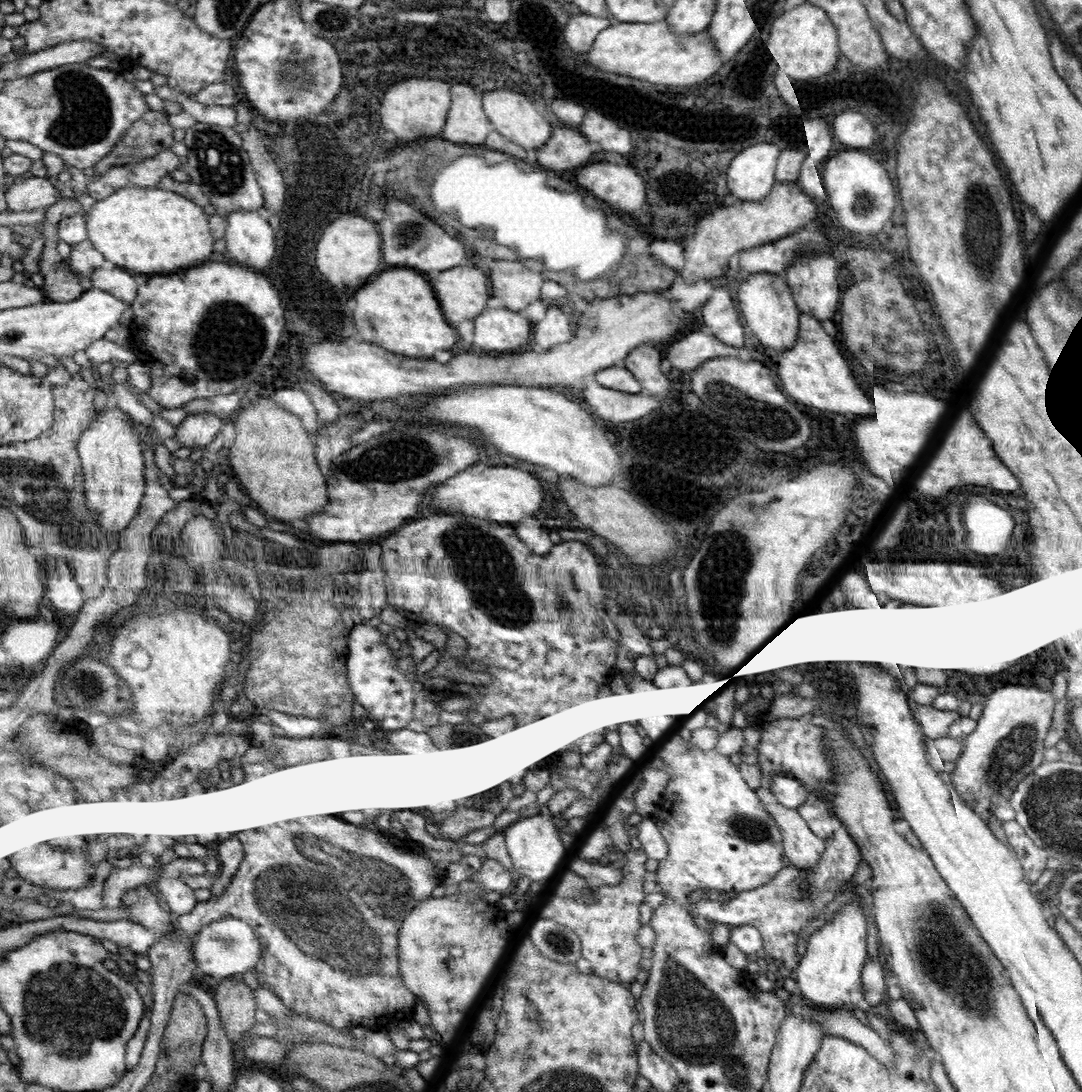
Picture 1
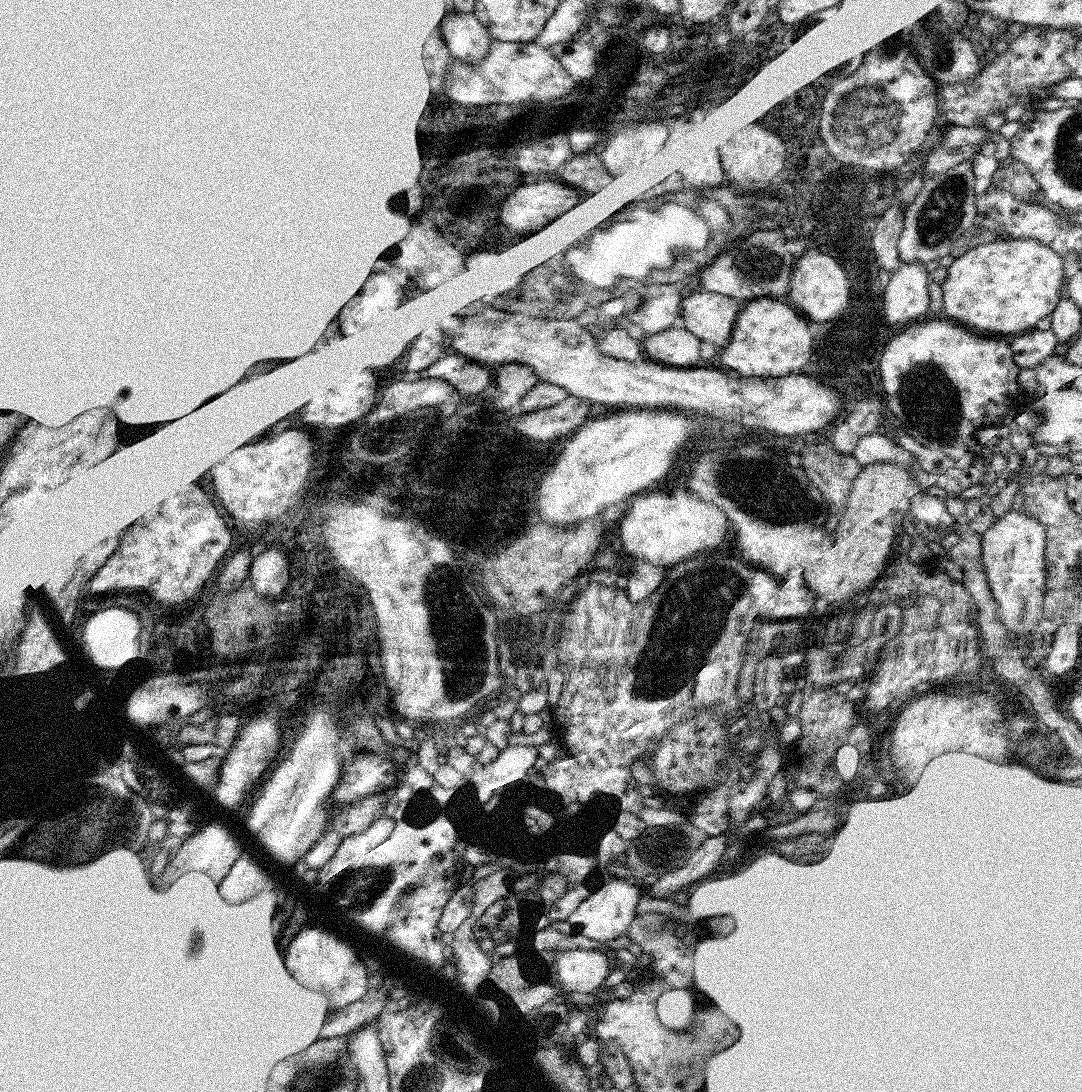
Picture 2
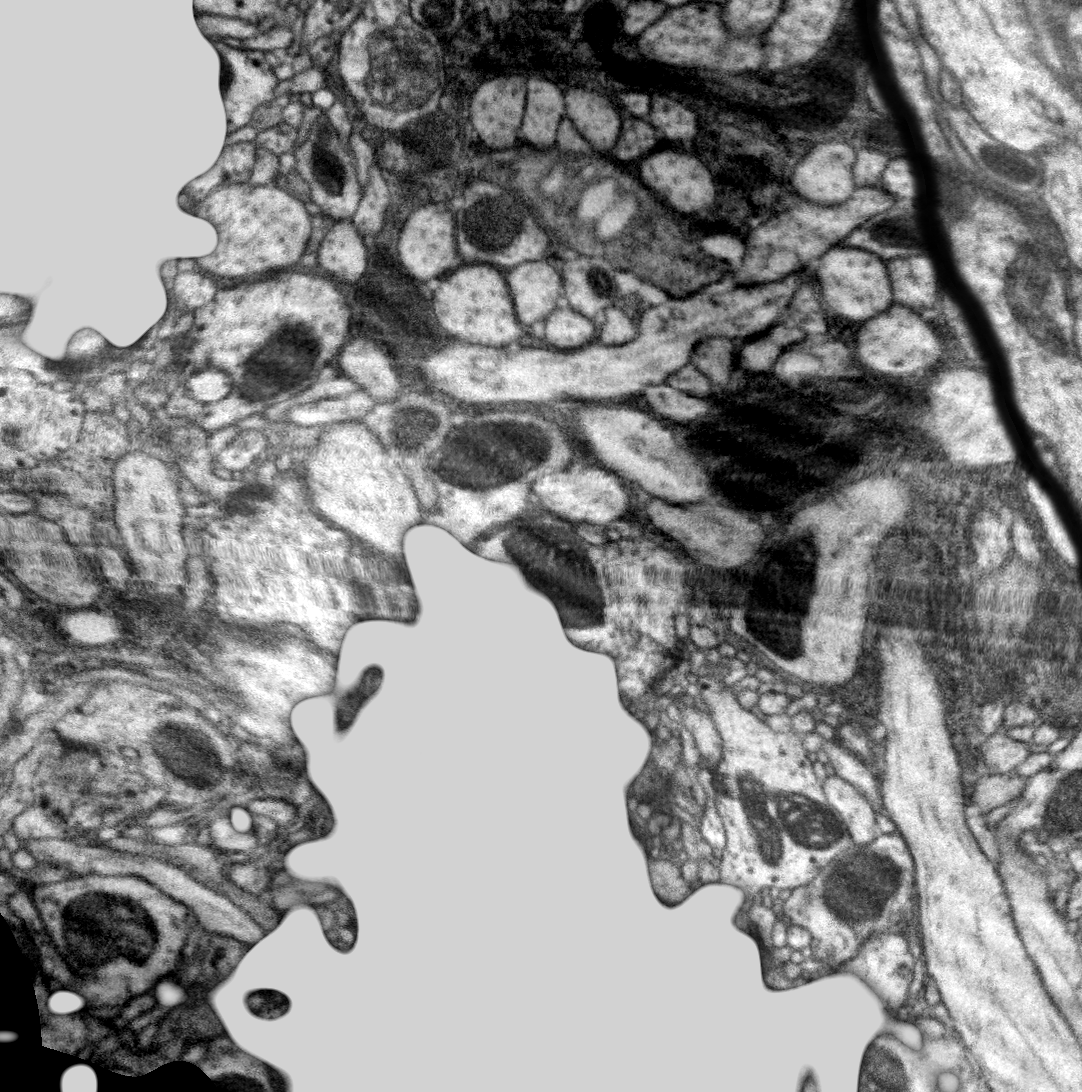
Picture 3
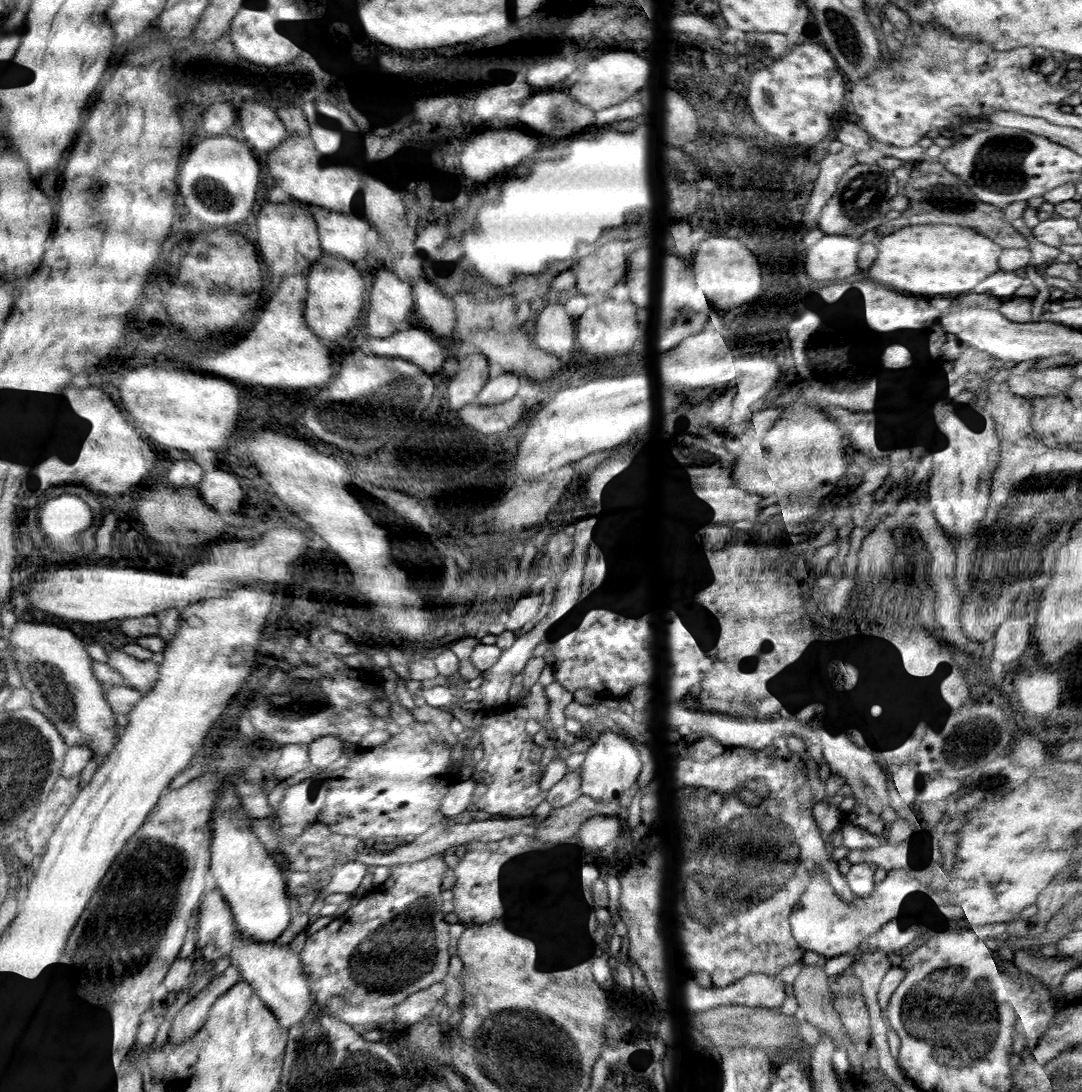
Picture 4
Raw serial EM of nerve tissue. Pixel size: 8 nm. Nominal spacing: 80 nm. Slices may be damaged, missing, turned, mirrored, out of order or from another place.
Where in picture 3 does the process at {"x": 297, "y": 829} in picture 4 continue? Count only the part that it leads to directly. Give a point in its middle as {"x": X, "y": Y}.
{"x": 854, "y": 807}

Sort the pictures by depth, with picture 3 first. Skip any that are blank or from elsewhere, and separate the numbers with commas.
3, 2, 1, 4

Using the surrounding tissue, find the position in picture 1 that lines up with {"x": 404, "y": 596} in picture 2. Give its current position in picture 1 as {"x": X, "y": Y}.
{"x": 767, "y": 564}

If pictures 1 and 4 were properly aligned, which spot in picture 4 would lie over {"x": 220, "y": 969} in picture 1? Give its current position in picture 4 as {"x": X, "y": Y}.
{"x": 823, "y": 950}

